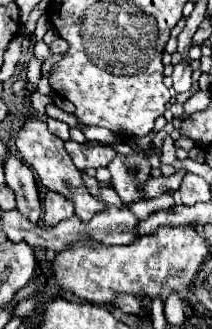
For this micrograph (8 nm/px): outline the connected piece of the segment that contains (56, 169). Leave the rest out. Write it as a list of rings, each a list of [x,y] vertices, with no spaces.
[[[24,118],[24,126],[20,128],[20,132],[16,134],[16,148],[18,148],[18,154],[22,156],[24,162],[28,162],[40,176],[40,182],[44,186],[48,186],[48,190],[56,190],[60,194],[64,194],[76,208],[76,216],[80,220],[90,220],[98,210],[104,210],[106,206],[96,200],[92,194],[88,194],[88,190],[84,188],[82,184],[82,178],[80,178],[80,170],[72,164],[72,158],[68,156],[68,152],[64,150],[64,142],[50,134],[48,128],[46,128],[46,122],[44,120],[38,120],[38,118]]]

